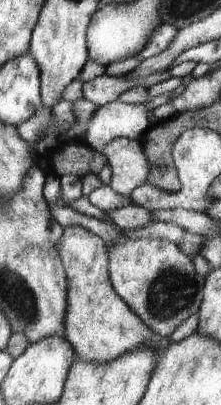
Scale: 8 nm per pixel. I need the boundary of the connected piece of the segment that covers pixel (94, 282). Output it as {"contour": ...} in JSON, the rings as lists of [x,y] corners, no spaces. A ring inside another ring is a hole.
{"contour":[[[77,225],[62,230],[57,251],[59,251],[59,257],[67,277],[68,298],[67,307],[65,307],[65,335],[74,348],[77,359],[93,363],[93,365],[101,365],[101,363],[109,363],[109,361],[121,357],[123,353],[133,353],[135,349],[141,348],[141,345],[153,347],[157,352],[157,357],[163,355],[170,340],[151,331],[115,293],[109,277],[107,244],[97,235],[89,233],[89,230],[83,229],[83,227],[77,227]]]}

